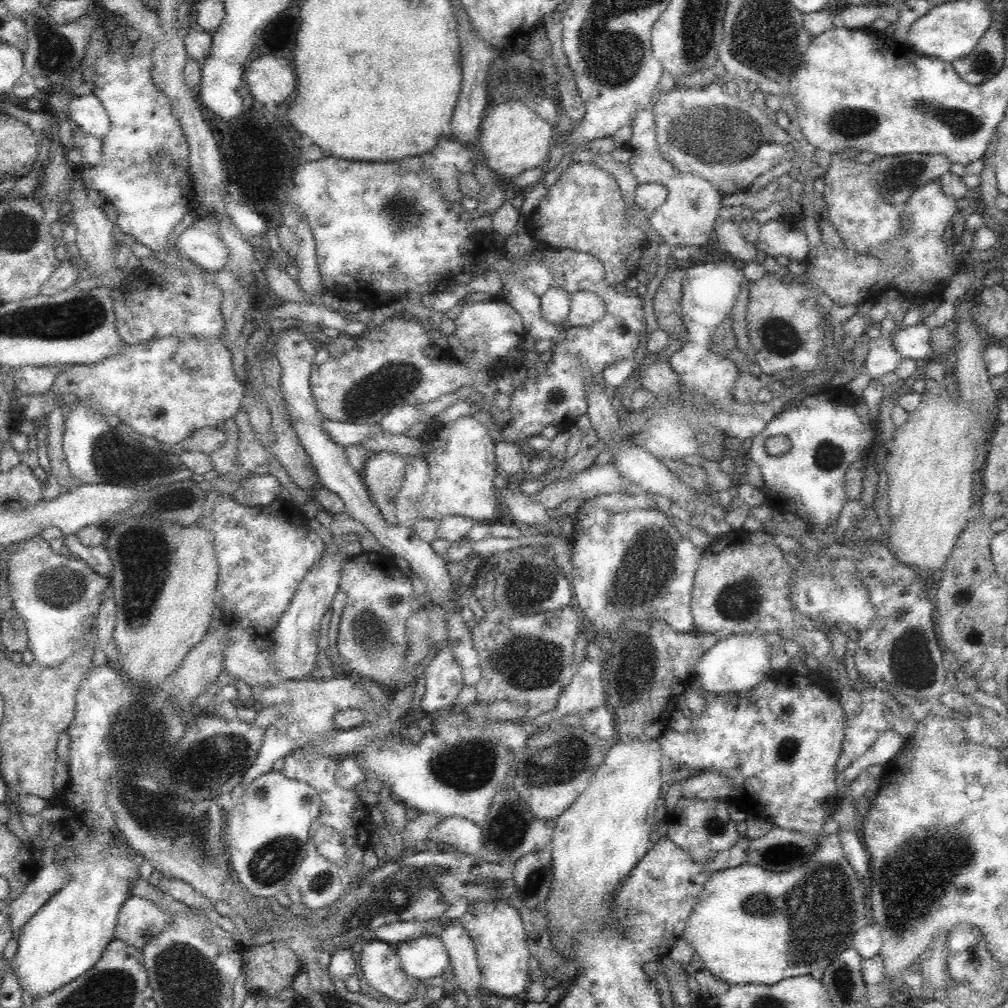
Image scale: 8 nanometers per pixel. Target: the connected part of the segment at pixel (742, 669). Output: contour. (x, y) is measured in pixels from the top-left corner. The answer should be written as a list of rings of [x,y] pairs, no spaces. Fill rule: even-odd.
[[[762,635],[721,636],[719,642],[700,658],[700,662],[694,670],[694,680],[698,680],[698,683],[702,684],[702,692],[714,694],[748,692],[756,684],[766,680],[772,671],[770,669],[771,651],[770,644]]]

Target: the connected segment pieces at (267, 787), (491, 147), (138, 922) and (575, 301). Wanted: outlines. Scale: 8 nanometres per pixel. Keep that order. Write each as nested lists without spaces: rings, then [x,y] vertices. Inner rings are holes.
[[[272,770],[247,784],[242,796],[229,811],[222,840],[228,846],[230,869],[236,872],[240,884],[250,896],[264,901],[288,885],[293,873],[306,856],[306,845],[313,830],[313,821],[319,815],[321,798],[318,791],[304,781],[289,780]]]
[[[505,99],[501,102],[491,103],[485,109],[483,119],[479,128],[479,143],[481,149],[478,152],[479,158],[486,162],[488,169],[492,171],[496,177],[511,179],[512,177],[522,174],[525,170],[541,167],[548,159],[550,151],[550,140],[552,140],[552,132],[554,126],[548,121],[542,120],[527,104],[514,99]]]
[[[129,896],[120,908],[112,938],[142,950],[152,937],[163,931],[168,919],[168,914],[152,900]]]
[[[579,291],[572,293],[567,320],[572,328],[581,328],[599,321],[605,316],[605,310],[605,304],[598,294],[589,291]]]

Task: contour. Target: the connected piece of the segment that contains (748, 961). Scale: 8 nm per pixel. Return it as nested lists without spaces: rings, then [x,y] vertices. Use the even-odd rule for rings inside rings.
[[[838,831],[820,836],[814,856],[786,872],[764,870],[756,864],[740,864],[713,872],[704,883],[698,902],[682,936],[695,948],[697,957],[717,978],[732,984],[776,984],[780,980],[820,972],[848,946],[856,930],[868,924],[864,888],[843,853]]]

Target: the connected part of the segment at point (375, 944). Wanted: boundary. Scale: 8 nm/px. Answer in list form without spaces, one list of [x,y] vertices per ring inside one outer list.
[[[373,939],[364,944],[359,963],[364,980],[385,1000],[404,1004],[414,998],[417,989],[412,986],[410,976],[406,978],[397,952],[386,942]]]

